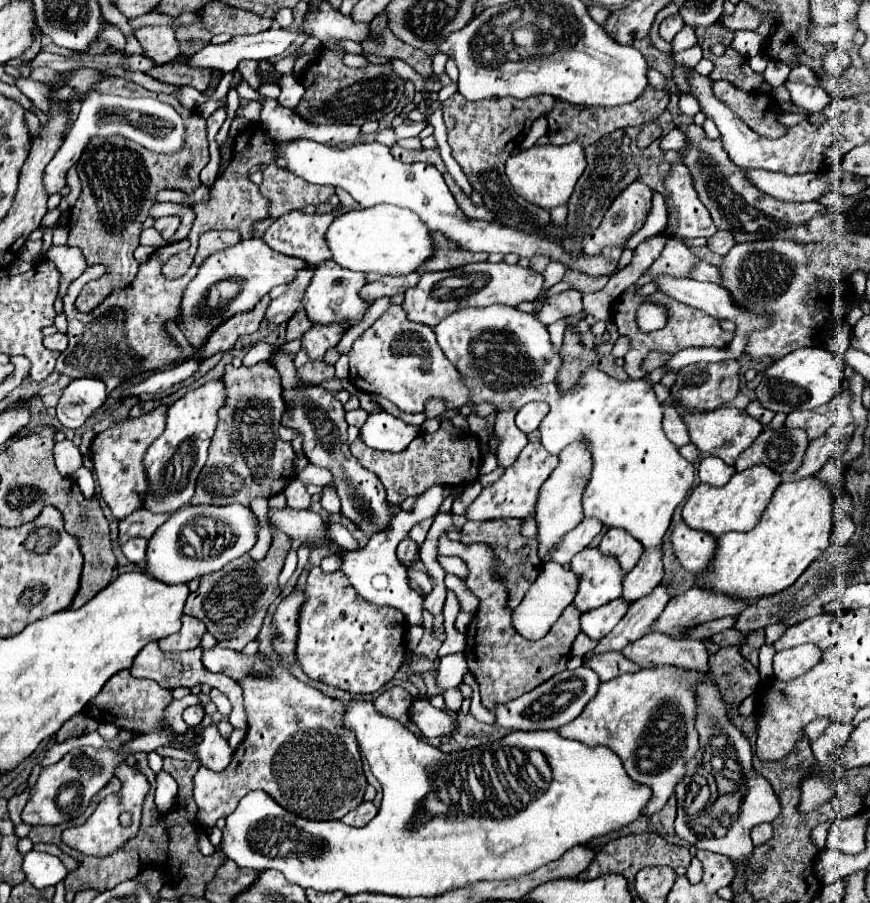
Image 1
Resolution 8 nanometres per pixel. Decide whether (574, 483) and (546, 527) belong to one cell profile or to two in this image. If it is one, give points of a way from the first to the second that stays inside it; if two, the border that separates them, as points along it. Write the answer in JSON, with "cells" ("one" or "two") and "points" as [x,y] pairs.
{"cells":"one","points":[[566,510]]}

